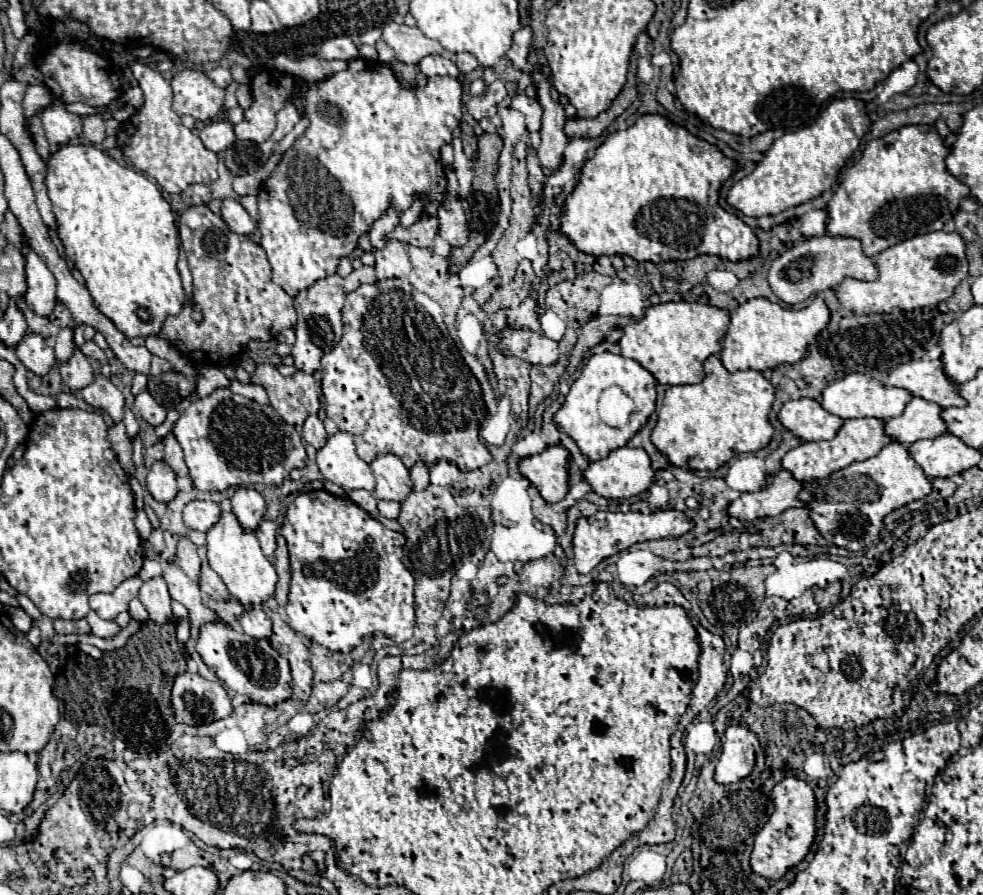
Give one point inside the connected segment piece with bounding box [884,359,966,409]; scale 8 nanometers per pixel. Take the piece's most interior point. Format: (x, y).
(923, 378)

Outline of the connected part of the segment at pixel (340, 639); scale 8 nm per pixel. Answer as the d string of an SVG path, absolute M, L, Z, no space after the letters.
M310 491L310 493L302 493L298 495L290 507L288 507L288 513L284 517L284 525L280 529L280 535L286 537L288 541L288 549L290 549L290 571L292 571L292 581L290 581L290 595L288 595L288 605L284 609L286 613L286 623L300 635L304 635L306 639L310 639L312 643L318 643L318 645L324 645L328 647L330 651L340 651L340 653L348 653L352 651L354 647L360 645L360 641L366 637L366 635L372 635L372 633L384 633L388 635L396 645L402 645L404 641L408 641L414 633L414 577L412 573L404 567L402 563L402 551L404 551L404 545L406 545L406 539L402 533L396 533L396 531L390 531L388 527L384 527L378 519L370 517L362 507L358 507L352 499L348 497L336 497L328 491Z

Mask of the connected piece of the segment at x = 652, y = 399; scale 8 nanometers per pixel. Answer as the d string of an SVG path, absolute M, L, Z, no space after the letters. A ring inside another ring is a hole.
M608 351L600 353L600 355L592 355L588 359L588 363L584 365L582 375L570 387L570 393L566 395L566 401L560 407L560 411L556 413L554 421L562 427L562 431L566 431L578 443L580 451L590 461L604 459L604 457L608 457L610 451L624 447L646 425L650 413L656 407L656 385L658 385L658 381L654 379L654 375L650 371L646 371L634 359L628 359L628 357L622 357L622 355L616 355L616 353L608 353ZM612 385L620 385L636 403L636 409L634 409L630 421L624 427L620 427L620 429L612 429L612 427L604 425L600 421L598 407L596 407L600 393L606 387L612 387Z

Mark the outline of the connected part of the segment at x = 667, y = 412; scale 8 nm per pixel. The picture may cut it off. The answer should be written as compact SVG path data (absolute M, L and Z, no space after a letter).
M718 357L704 361L706 377L698 385L666 387L664 405L652 431L652 443L676 467L692 471L716 471L738 453L764 449L774 427L768 413L774 403L774 385L754 369L730 373Z

